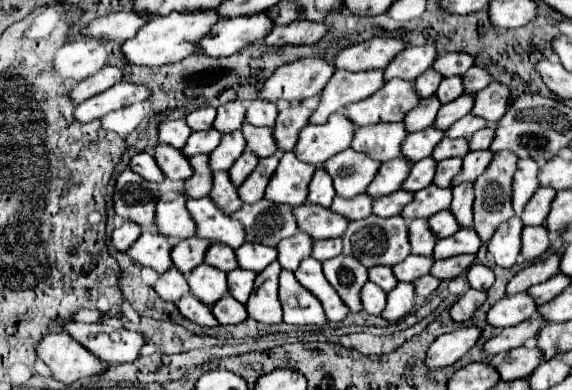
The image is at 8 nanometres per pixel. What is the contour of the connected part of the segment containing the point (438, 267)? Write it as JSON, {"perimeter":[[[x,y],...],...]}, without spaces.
{"perimeter":[[[462,254],[462,256],[452,256],[446,260],[436,260],[434,270],[430,270],[430,272],[436,274],[436,278],[440,278],[440,280],[450,280],[450,278],[456,278],[462,272],[466,272],[468,266],[474,264],[474,260],[476,260],[474,254]]]}

